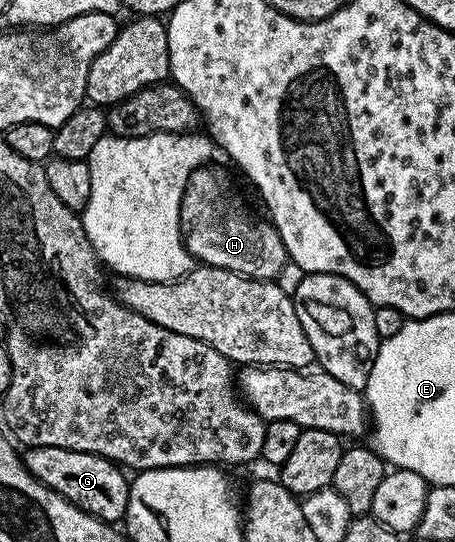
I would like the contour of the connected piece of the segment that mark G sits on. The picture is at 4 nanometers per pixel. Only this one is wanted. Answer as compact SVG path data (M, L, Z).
M61 446L27 448L21 459L29 474L37 478L37 482L61 494L61 498L65 498L85 514L112 526L118 525L126 517L131 486L128 477L123 477L125 472L120 465L97 454L65 450Z

